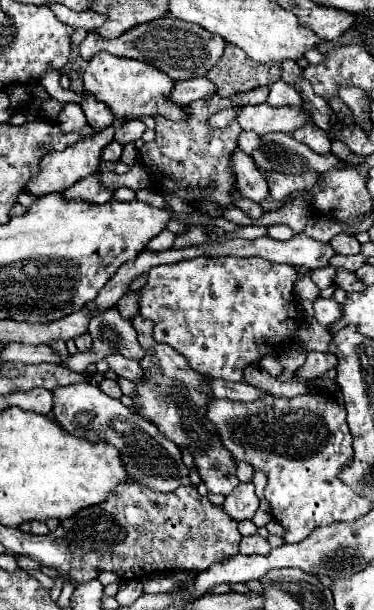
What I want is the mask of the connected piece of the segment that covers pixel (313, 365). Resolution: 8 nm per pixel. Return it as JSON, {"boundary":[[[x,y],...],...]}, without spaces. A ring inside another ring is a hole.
{"boundary":[[[307,352],[305,364],[295,372],[295,378],[299,380],[315,380],[323,374],[327,374],[331,368],[337,366],[335,354],[323,354],[323,352]]]}

